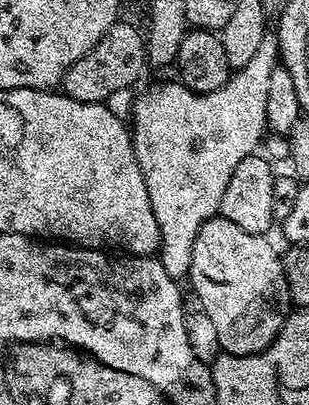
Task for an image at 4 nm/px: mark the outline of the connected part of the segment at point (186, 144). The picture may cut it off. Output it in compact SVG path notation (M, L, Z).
M267 28L260 42L260 50L256 50L256 54L243 68L239 68L231 74L228 82L224 82L224 86L220 86L220 90L193 92L188 90L188 86L184 86L180 82L173 82L174 84L158 84L155 88L148 89L147 92L141 93L139 91L135 95L134 107L128 119L130 140L134 143L136 162L140 166L140 174L144 174L144 186L148 186L148 202L152 202L152 214L156 216L156 226L159 227L160 259L164 270L168 272L173 280L181 281L183 278L189 277L190 263L192 262L192 245L196 242L196 234L200 232L200 226L204 226L204 222L208 222L212 217L219 215L222 199L224 198L224 190L228 190L228 178L232 178L236 166L240 166L240 162L244 162L244 158L253 156L259 151L260 145L267 135L268 78L271 76L274 67L279 63L279 60L279 36L275 29Z

